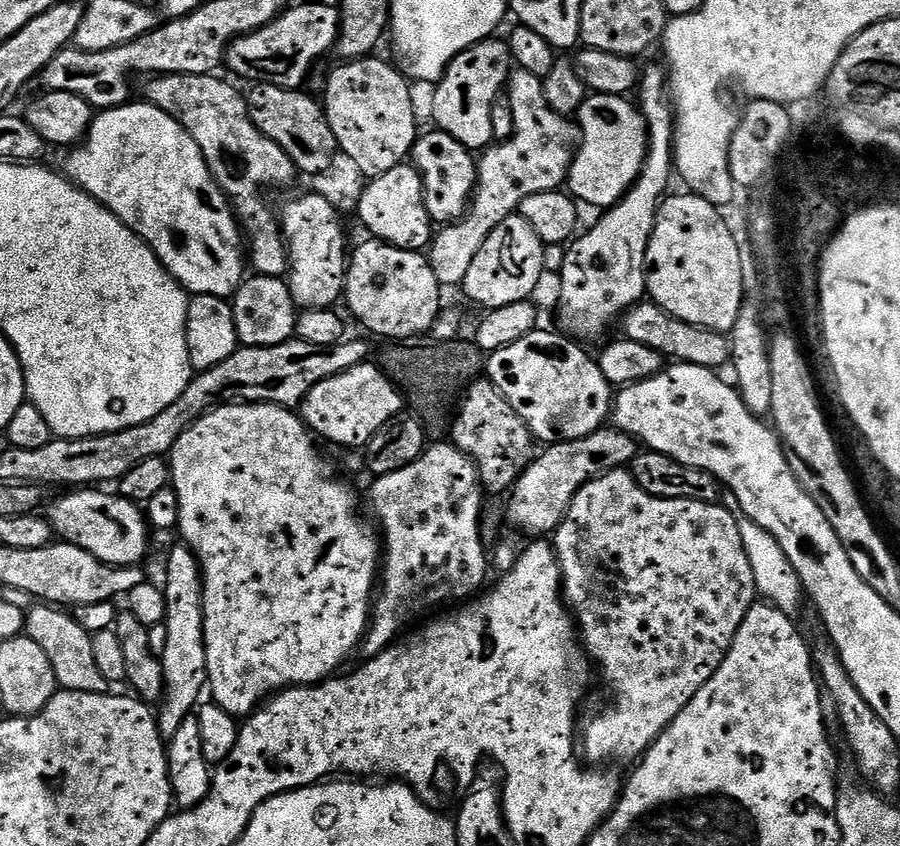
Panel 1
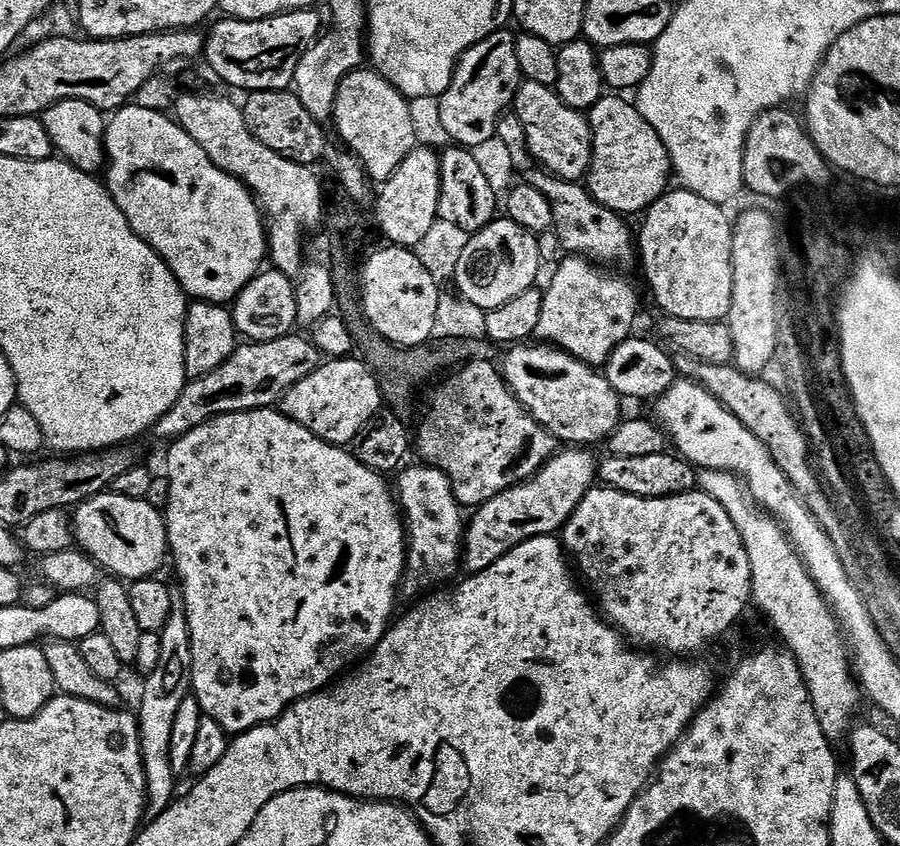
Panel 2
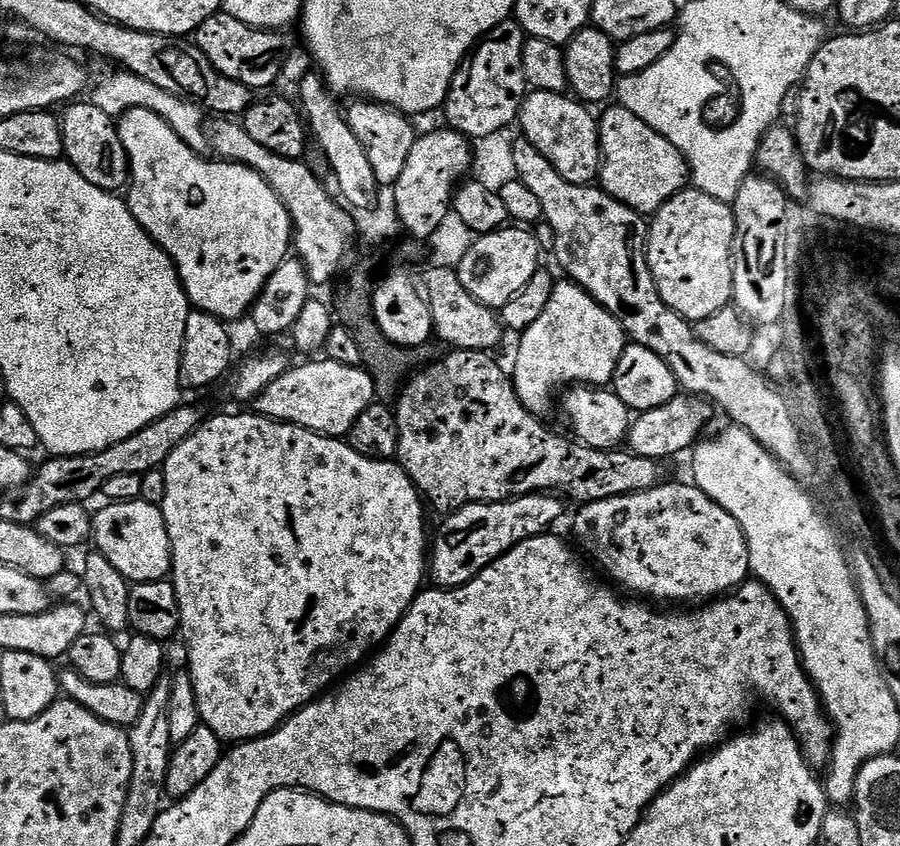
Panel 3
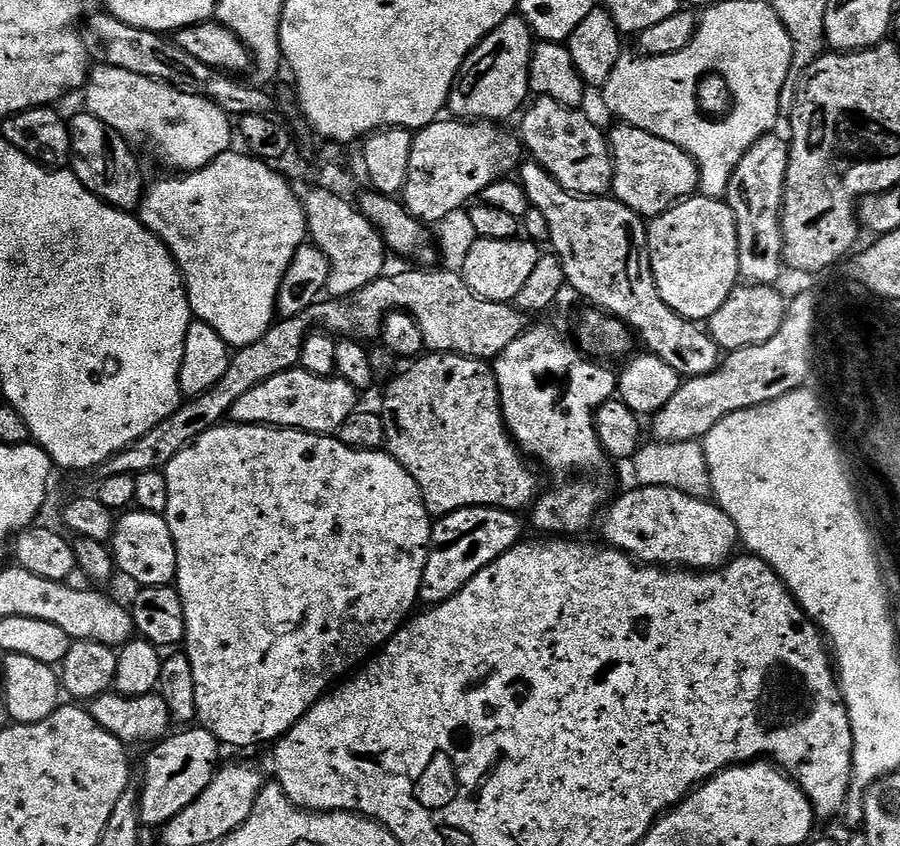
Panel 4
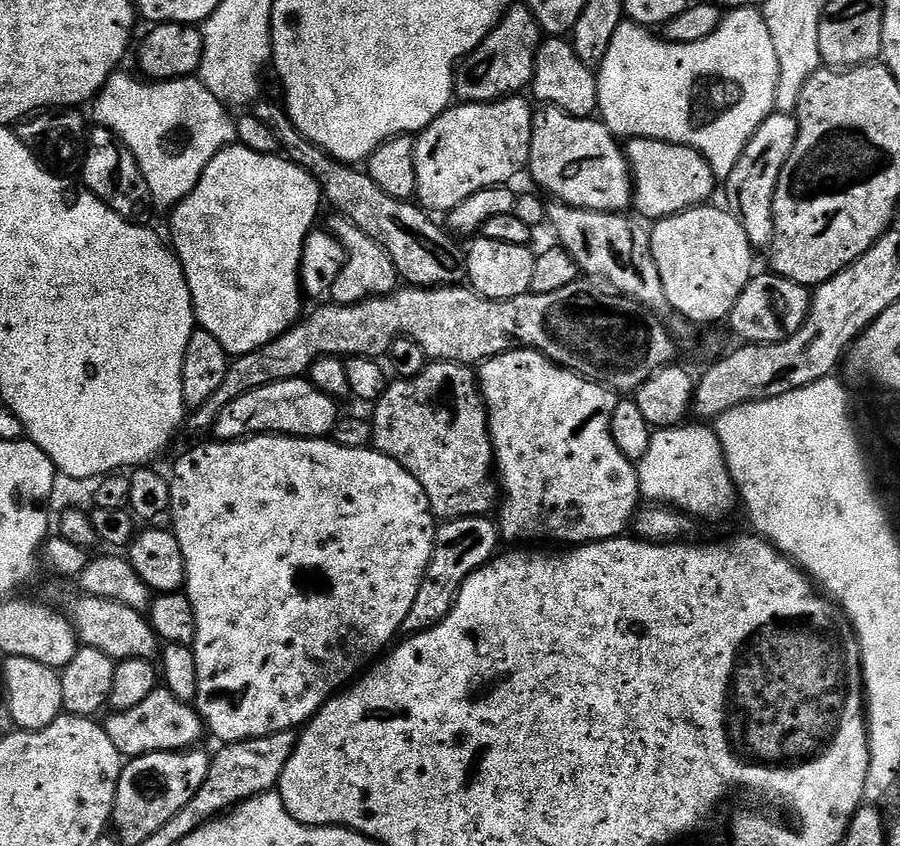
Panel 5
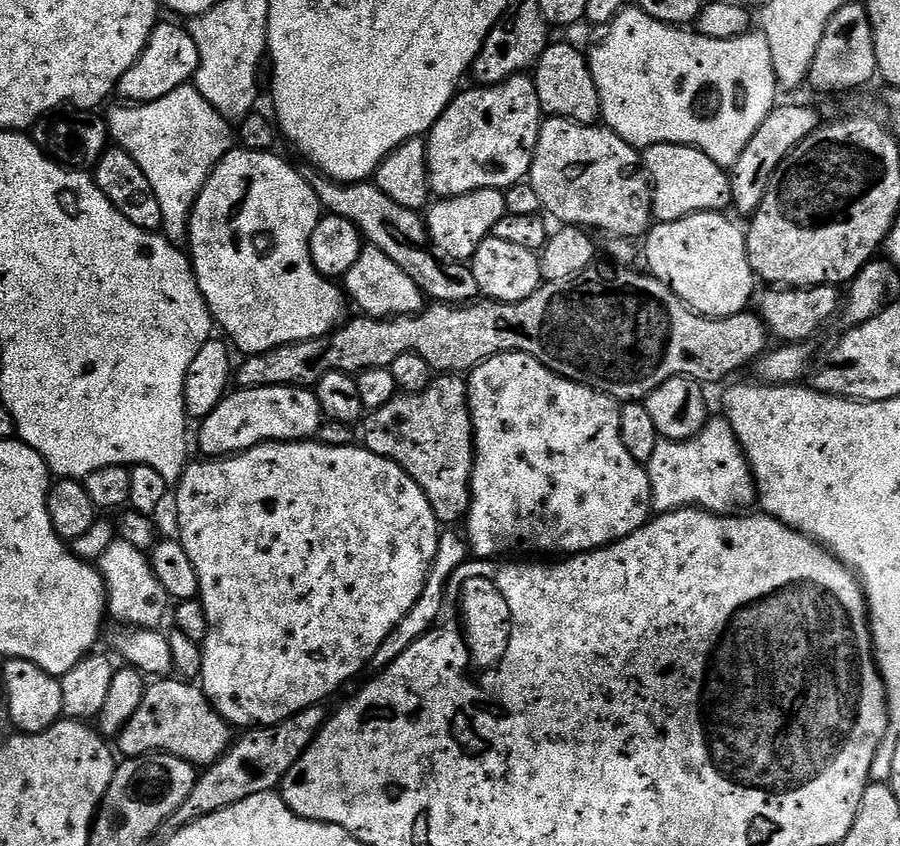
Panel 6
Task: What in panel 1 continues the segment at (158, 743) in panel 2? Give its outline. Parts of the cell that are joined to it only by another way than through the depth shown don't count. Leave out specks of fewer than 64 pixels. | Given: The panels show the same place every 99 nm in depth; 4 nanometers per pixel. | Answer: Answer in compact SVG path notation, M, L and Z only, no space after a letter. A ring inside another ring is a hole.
M187 546L179 547L169 550L168 565L164 568L162 579L166 598L163 623L166 626L166 650L159 653L164 678L156 725L164 738L172 737L186 717L193 715L202 700L200 691L203 693L208 683L204 646L204 580L200 576L200 563L196 561L195 554Z

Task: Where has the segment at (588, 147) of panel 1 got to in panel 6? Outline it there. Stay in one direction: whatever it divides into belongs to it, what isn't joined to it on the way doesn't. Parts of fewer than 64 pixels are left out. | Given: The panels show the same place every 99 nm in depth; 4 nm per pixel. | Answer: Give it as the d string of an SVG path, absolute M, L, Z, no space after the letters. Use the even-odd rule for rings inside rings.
M655 144L643 149L644 171L652 185L652 215L659 223L674 222L696 212L724 212L732 203L732 177L714 158L689 144Z

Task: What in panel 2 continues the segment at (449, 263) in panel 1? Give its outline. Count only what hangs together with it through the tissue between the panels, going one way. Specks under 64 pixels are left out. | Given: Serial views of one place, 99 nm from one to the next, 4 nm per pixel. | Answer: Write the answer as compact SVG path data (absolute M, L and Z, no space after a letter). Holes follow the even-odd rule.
M524 80L516 91L514 110L522 118L524 137L528 139L528 155L539 167L559 180L580 182L592 165L592 127L585 113L576 112L552 88Z

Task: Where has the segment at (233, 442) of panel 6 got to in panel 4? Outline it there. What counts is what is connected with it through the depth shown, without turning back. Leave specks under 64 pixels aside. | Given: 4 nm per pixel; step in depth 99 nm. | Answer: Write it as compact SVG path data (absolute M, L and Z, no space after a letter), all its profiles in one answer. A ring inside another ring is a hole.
M297 366L254 386L254 390L246 390L246 394L234 402L230 420L233 424L267 424L274 428L297 428L299 432L312 432L316 436L331 436L339 433L342 422L357 411L356 396L358 389L339 376L310 374Z

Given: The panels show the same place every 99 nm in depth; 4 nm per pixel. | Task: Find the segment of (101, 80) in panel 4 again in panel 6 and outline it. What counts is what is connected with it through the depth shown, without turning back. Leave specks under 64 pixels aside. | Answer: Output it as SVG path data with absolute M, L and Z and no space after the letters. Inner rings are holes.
M191 83L149 104L124 102L120 106L106 116L111 139L115 147L124 148L126 154L138 162L142 174L146 174L162 209L162 235L174 247L183 249L188 243L188 223L198 194L202 194L218 162L234 147L233 125L218 114Z

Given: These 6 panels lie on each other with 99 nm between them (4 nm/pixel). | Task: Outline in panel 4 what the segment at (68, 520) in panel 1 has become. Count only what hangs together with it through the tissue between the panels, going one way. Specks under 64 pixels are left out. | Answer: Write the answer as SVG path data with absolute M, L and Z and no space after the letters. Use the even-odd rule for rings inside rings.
M128 510L117 519L116 529L110 541L110 551L116 561L117 569L125 572L132 580L137 580L137 585L149 588L150 586L169 586L176 579L178 554L174 546L174 538L170 534L170 526L163 515L158 513L143 512L141 510Z

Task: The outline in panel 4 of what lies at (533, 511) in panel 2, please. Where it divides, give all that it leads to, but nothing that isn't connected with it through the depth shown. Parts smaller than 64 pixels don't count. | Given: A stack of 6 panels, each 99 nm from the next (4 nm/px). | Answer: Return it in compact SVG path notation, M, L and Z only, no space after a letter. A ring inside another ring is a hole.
M463 508L439 517L432 525L432 546L419 586L419 603L435 606L455 596L486 565L521 543L520 518L506 508Z

